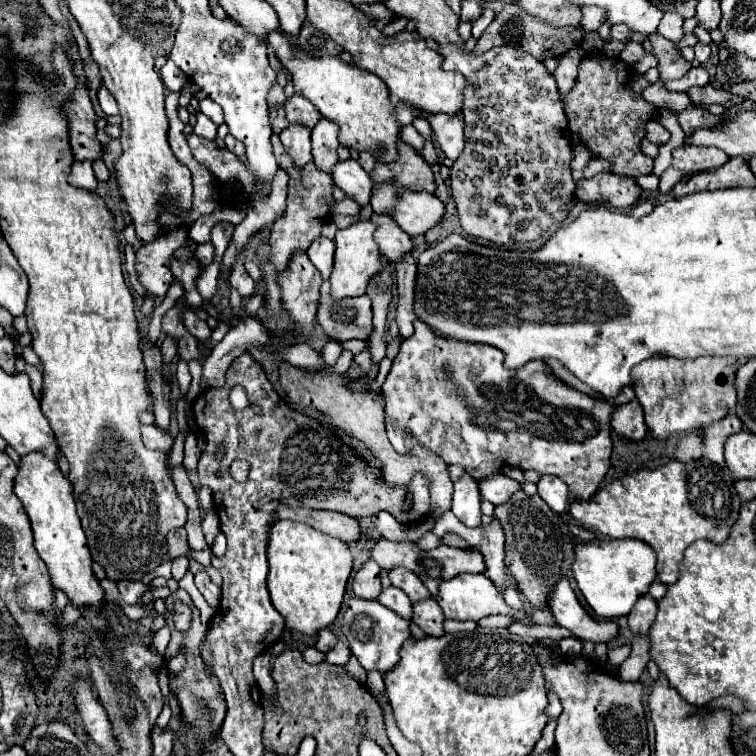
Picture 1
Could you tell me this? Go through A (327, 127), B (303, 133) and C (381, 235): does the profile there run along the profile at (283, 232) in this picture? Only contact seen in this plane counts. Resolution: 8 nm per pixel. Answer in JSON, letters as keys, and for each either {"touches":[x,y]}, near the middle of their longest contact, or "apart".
{"A":{"touches":[319,169]},"B":{"touches":[291,157]},"C":"apart"}

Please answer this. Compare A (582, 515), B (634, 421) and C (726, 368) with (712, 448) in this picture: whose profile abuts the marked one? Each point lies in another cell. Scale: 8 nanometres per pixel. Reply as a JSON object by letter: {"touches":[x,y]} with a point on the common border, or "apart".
{"A":{"touches":[713,462]},"B":"apart","C":{"touches":[717,420]}}

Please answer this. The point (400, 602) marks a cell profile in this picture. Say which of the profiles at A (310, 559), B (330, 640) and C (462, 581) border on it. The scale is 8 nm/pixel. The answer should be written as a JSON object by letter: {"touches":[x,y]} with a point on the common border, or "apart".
{"A":"apart","B":"apart","C":"apart"}

